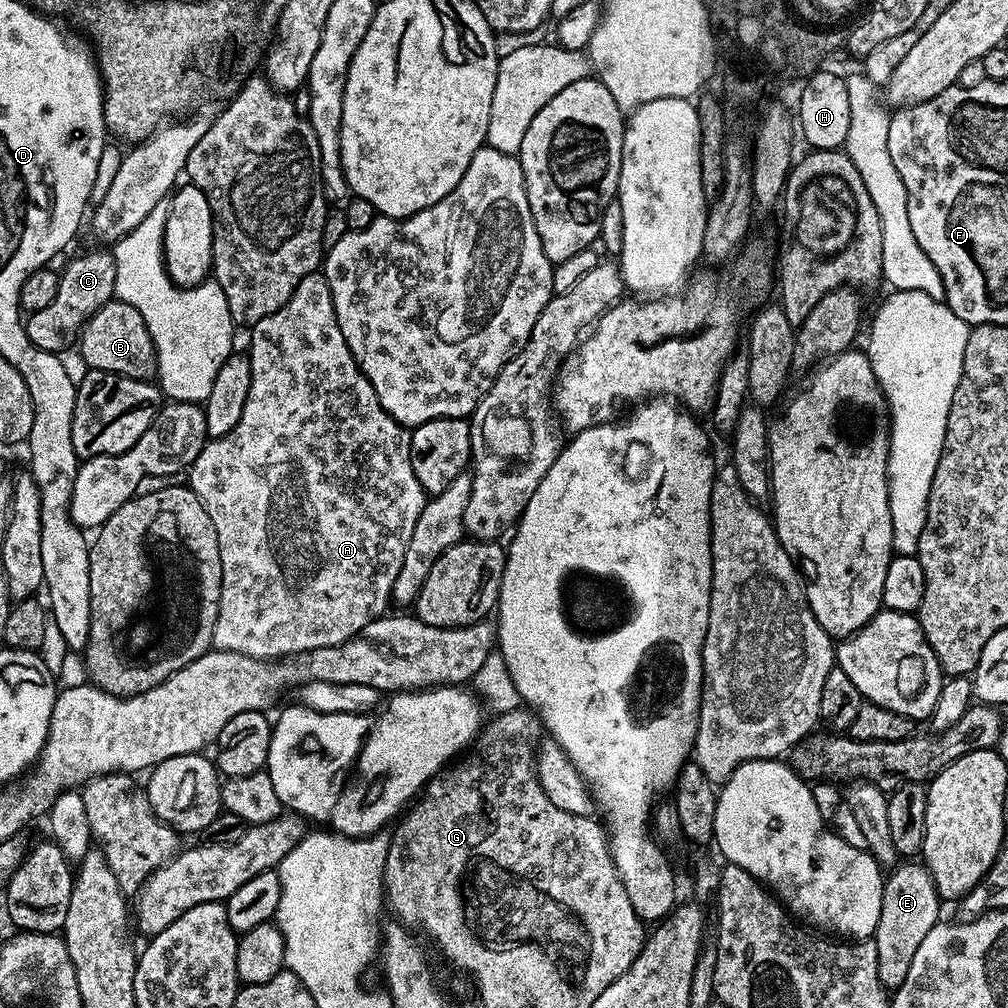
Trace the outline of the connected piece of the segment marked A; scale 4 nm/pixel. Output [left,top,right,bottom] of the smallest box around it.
[186,271,426,660]

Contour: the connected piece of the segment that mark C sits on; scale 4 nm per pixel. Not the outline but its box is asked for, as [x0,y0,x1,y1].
[27,247,116,353]

